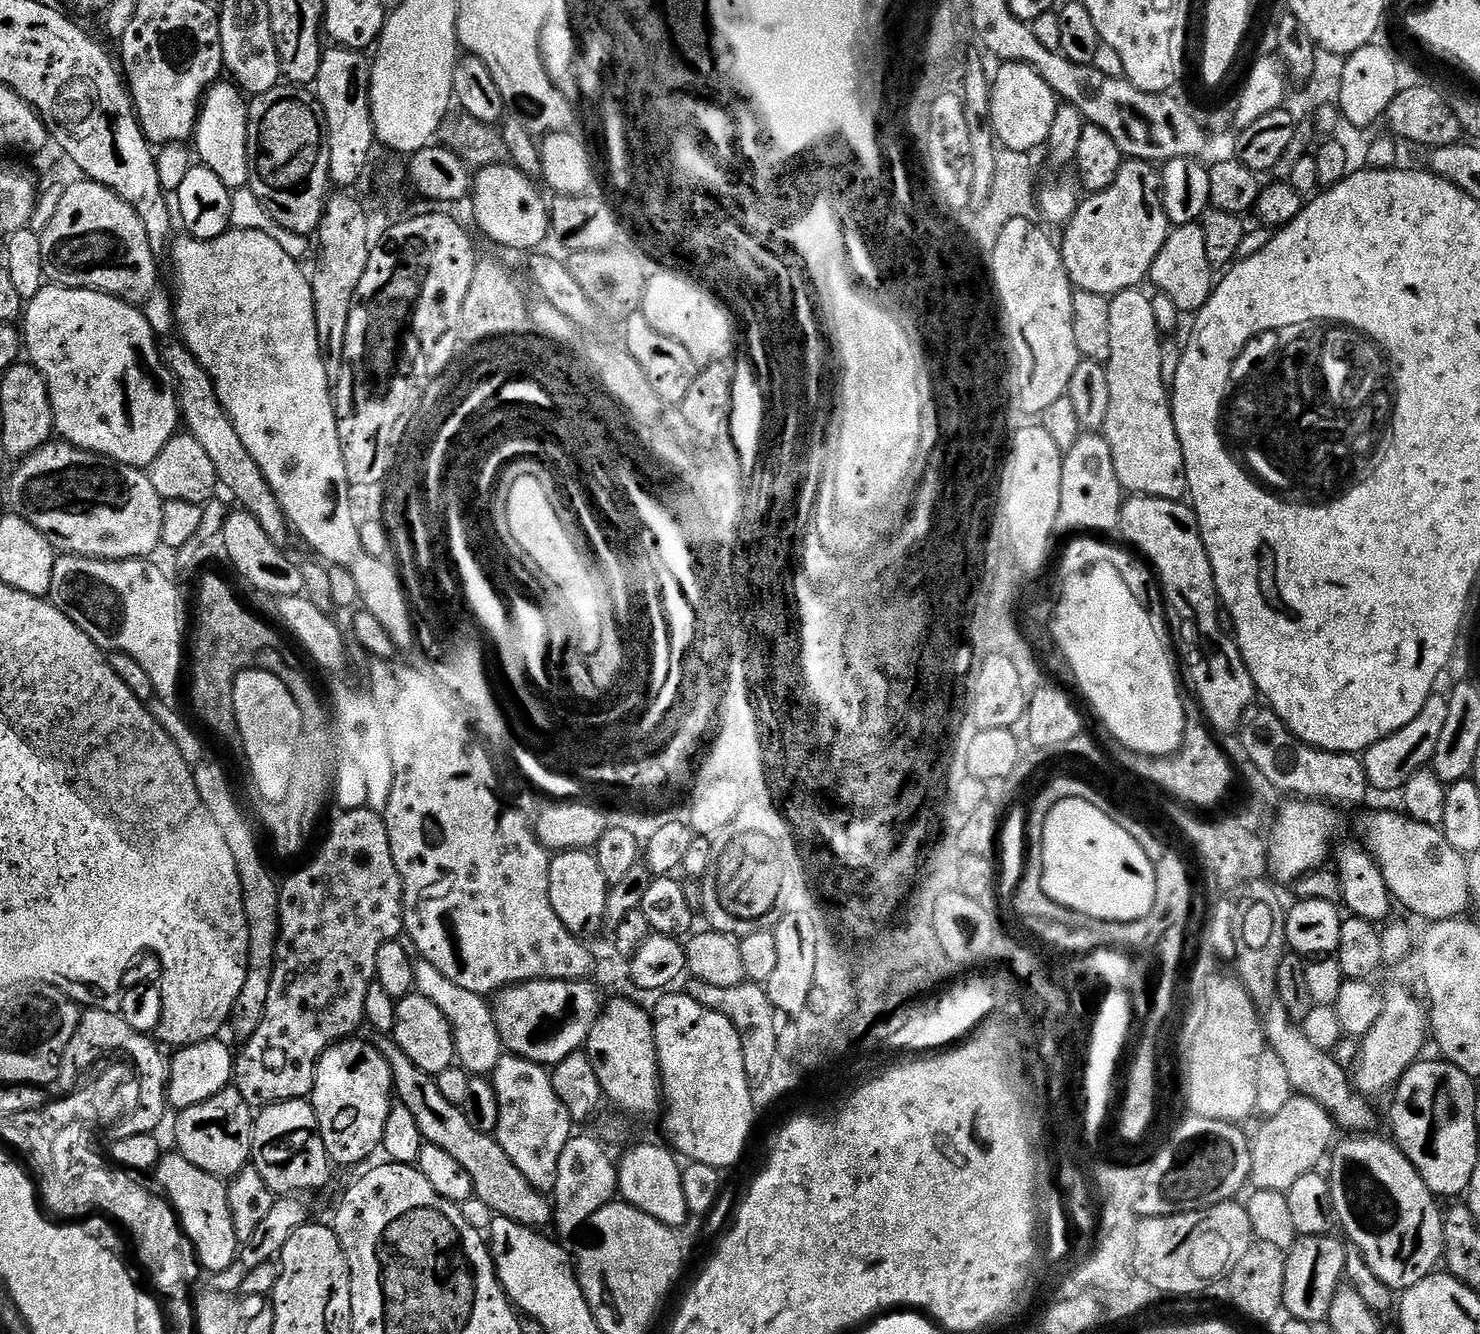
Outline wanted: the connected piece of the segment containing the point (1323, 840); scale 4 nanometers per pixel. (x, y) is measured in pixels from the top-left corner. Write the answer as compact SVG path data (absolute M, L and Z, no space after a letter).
M1307 798L1289 800L1284 809L1275 813L1270 841L1270 872L1281 885L1291 885L1306 873L1325 867L1334 852L1332 839L1340 828L1341 813L1333 805Z

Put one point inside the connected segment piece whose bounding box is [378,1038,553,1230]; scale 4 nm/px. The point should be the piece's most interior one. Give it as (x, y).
(498, 1183)

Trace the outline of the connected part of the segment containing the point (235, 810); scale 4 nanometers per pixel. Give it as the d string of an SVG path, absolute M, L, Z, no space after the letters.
M205 758L194 768L194 786L198 786L198 794L202 802L206 802L206 810L210 810L214 822L218 822L230 845L230 854L234 854L234 866L238 866L238 878L242 882L242 898L250 934L248 973L242 994L238 994L238 1002L232 1011L230 1028L236 1031L237 1041L243 1042L251 1038L254 1030L258 1030L258 1022L262 1022L262 1014L266 1014L266 997L270 994L270 978L276 961L276 947L280 941L280 884L272 877L260 853L260 844L232 793L227 770L220 764L211 764L211 759Z

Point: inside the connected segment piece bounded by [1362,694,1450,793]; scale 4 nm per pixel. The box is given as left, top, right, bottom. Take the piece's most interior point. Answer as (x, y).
(1389, 764)

